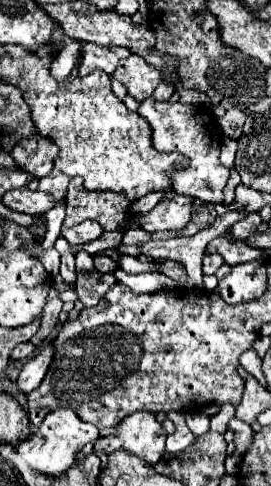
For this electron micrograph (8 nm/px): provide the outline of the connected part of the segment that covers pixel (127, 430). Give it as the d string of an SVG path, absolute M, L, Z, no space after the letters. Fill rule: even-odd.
M142 411L142 413L132 413L126 417L114 435L100 437L98 443L90 443L80 451L80 459L84 459L90 453L114 453L114 451L128 451L130 455L136 455L144 459L146 463L154 465L164 453L164 439L166 433L162 431L162 425L156 421L154 413Z

